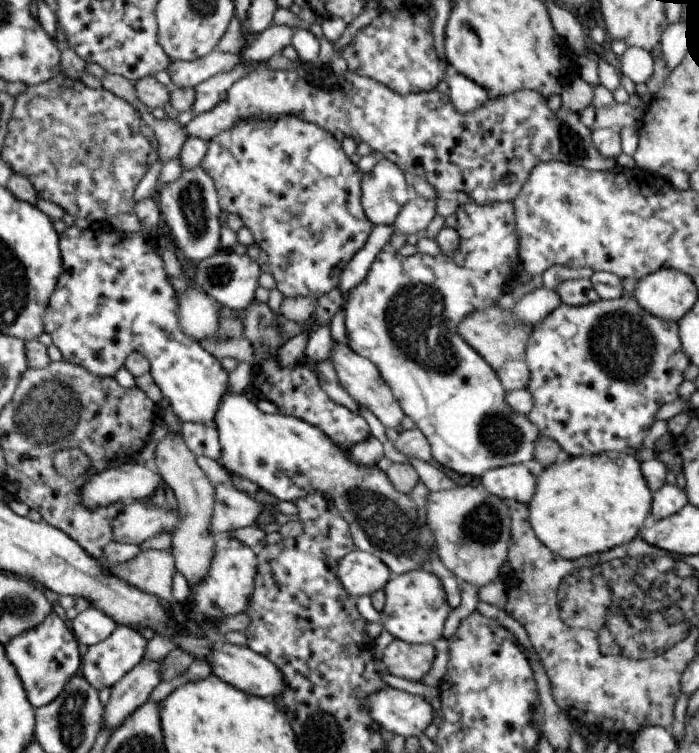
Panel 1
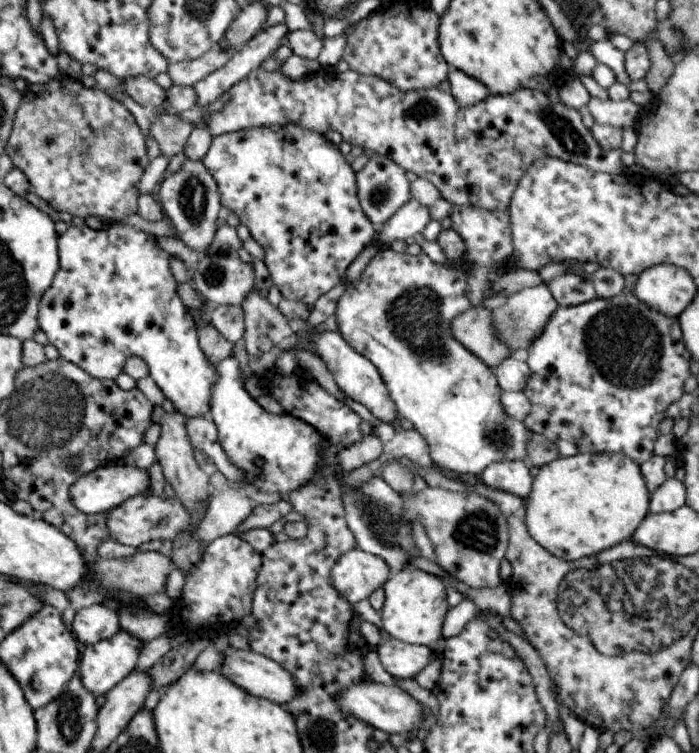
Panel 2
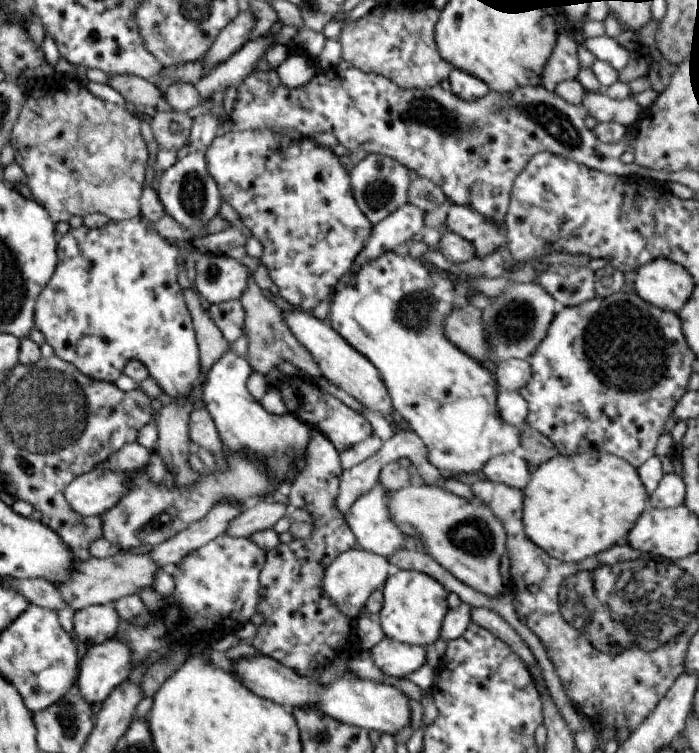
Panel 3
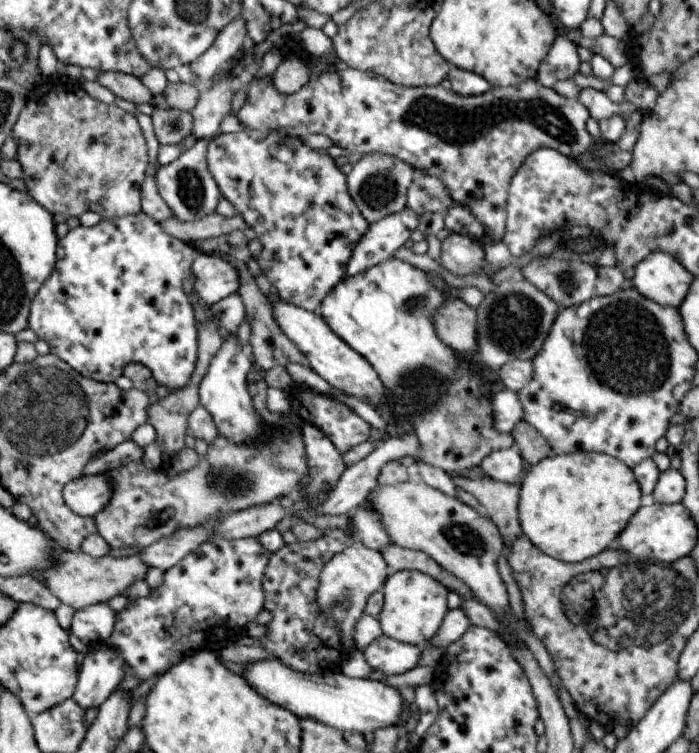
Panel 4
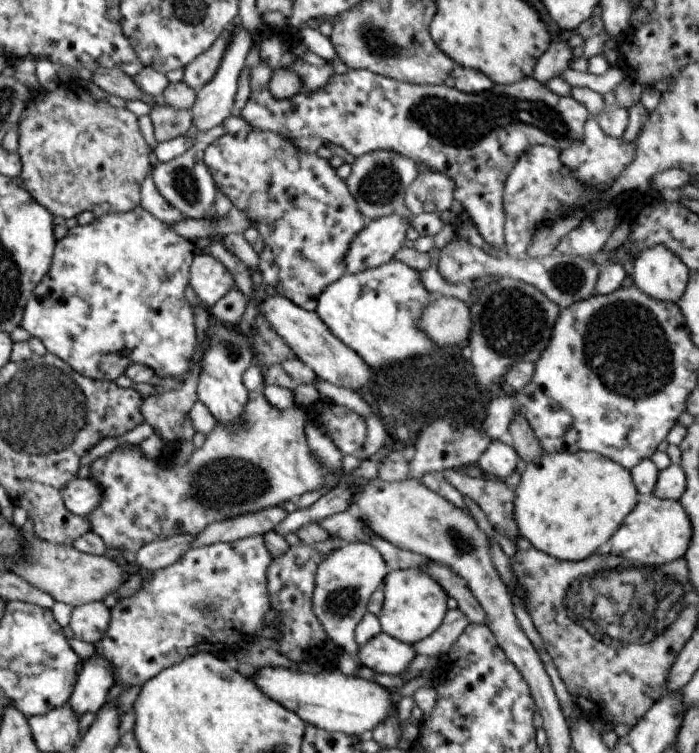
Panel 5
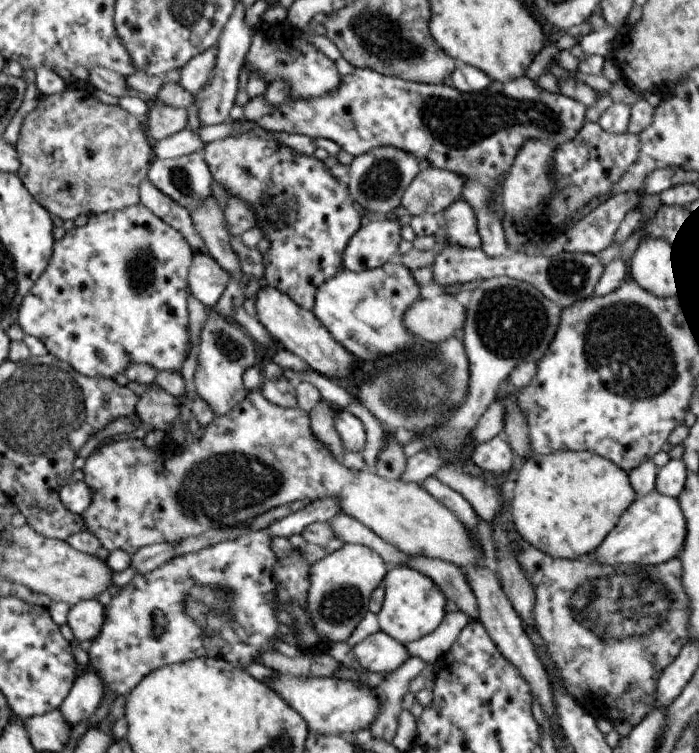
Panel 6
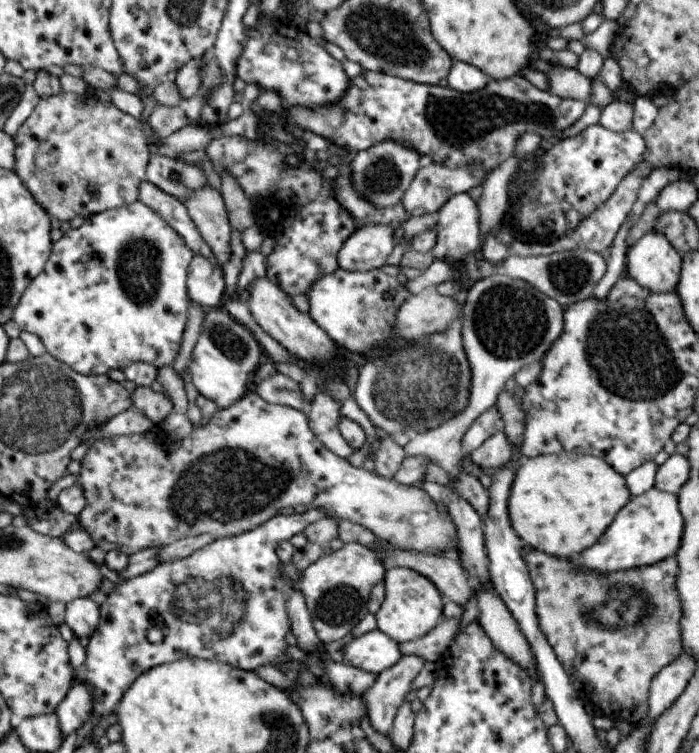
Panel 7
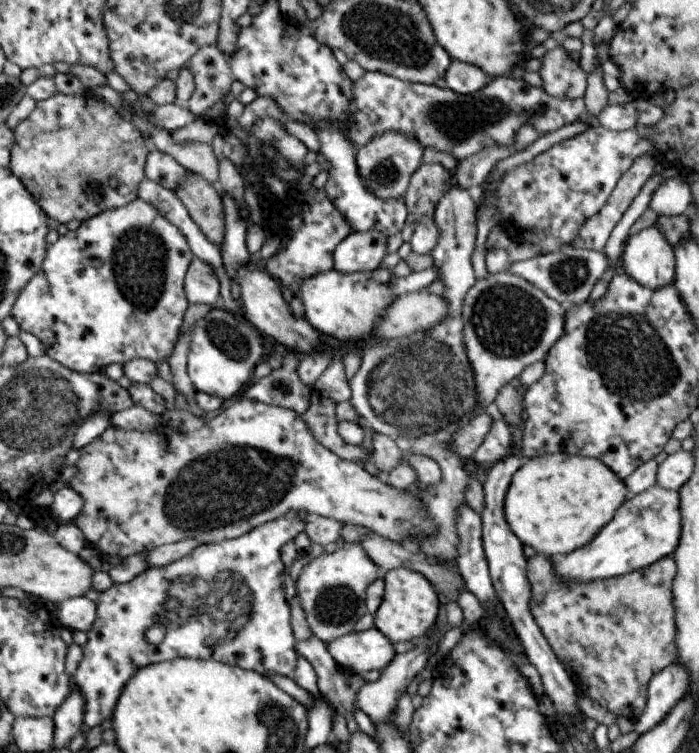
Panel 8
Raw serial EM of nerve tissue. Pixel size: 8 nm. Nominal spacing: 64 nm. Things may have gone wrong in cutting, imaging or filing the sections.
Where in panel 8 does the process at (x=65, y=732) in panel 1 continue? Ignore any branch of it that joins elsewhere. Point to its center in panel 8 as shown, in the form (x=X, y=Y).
(x=35, y=735)

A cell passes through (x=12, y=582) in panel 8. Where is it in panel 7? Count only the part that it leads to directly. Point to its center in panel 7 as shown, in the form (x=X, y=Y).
(x=20, y=557)

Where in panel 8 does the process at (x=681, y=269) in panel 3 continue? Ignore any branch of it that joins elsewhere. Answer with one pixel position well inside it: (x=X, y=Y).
(x=648, y=257)

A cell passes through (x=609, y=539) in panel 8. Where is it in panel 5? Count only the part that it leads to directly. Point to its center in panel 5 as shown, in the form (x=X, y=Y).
(x=657, y=532)

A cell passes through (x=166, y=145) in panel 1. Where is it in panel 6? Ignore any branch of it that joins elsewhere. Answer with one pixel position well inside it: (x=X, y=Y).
(x=164, y=121)

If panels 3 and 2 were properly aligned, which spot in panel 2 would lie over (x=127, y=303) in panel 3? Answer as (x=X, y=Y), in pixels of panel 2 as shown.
(x=127, y=303)

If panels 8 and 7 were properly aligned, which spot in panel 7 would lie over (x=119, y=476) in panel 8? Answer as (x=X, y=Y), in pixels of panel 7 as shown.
(x=119, y=476)

